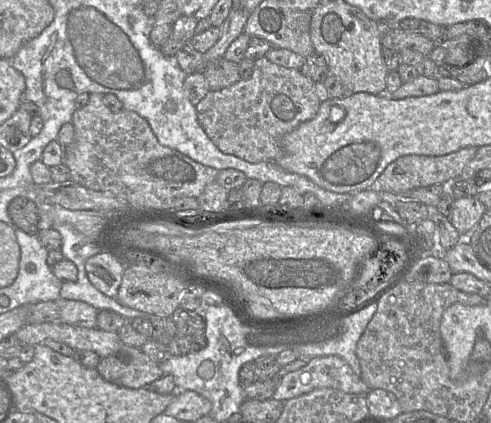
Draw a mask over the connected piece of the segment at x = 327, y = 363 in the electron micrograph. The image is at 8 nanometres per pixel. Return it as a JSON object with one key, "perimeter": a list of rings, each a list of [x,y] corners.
{"perimeter":[[[328,355],[312,358],[302,368],[283,376],[273,398],[285,402],[318,388],[335,388],[359,395],[370,391],[344,359]]]}

